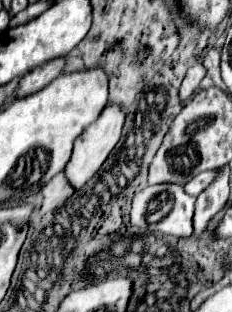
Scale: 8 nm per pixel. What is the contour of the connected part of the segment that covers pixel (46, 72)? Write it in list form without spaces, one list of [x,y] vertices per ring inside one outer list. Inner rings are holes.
[[[60,56],[60,58],[54,58],[54,60],[46,62],[46,64],[42,64],[42,66],[34,68],[32,72],[28,72],[28,74],[20,80],[20,86],[18,86],[16,96],[22,98],[22,96],[34,94],[34,92],[42,90],[44,86],[48,86],[54,78],[60,76],[60,72],[62,72],[62,68],[64,68],[64,62],[66,62],[66,60]]]

